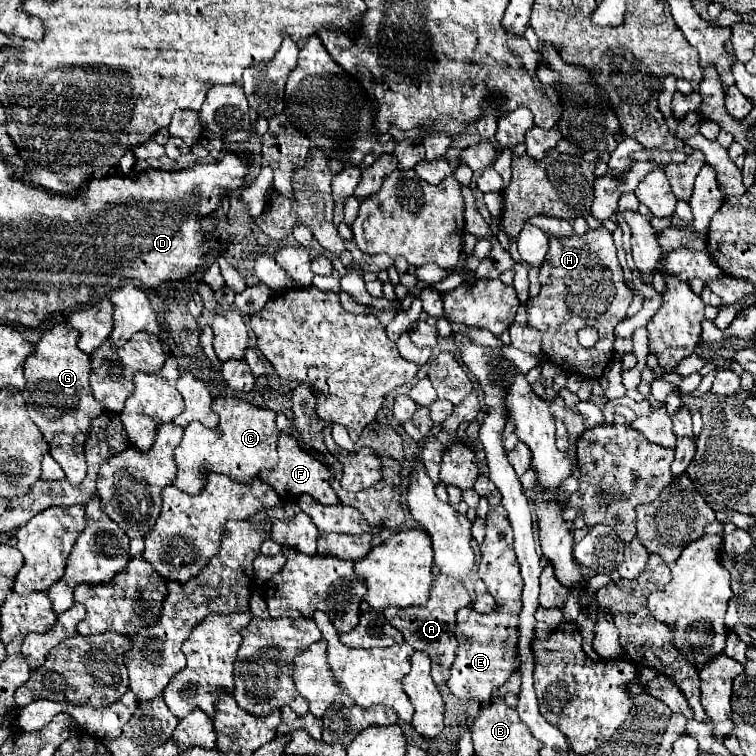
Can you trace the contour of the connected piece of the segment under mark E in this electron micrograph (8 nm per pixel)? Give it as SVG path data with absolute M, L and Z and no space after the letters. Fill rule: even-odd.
M497 505L487 513L487 535L481 543L481 563L479 577L489 587L489 593L497 601L497 609L490 614L477 613L471 606L461 608L457 615L455 635L459 639L457 657L451 667L451 677L447 687L459 699L489 699L495 687L501 687L511 673L519 669L519 607L521 607L521 591L523 579L519 575L519 563L515 559L515 551L511 547L511 525L507 519L507 511Z

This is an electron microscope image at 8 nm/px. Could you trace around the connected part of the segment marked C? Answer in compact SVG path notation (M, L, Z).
M217 399L213 403L213 411L219 415L219 429L221 429L221 435L217 431L211 431L207 427L203 427L201 423L193 421L191 425L185 427L185 433L183 433L183 439L181 443L177 445L175 449L175 461L177 461L177 477L173 481L173 485L185 493L191 493L191 495L199 495L201 493L201 479L199 479L199 473L201 469L205 471L215 471L215 473L223 473L239 483L251 483L255 477L259 477L261 471L265 469L275 469L275 463L279 461L277 457L277 425L275 425L275 413L269 411L269 409L259 409L259 407L253 407L245 401L239 401L239 399Z

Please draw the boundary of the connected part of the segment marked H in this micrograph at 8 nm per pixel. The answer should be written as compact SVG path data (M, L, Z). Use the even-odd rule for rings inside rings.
M601 225L599 229L587 231L583 237L551 237L549 251L539 269L539 283L541 293L527 301L527 325L541 331L545 357L563 371L587 379L599 379L613 359L615 323L625 319L633 301L631 289L623 279L613 235ZM587 325L597 329L601 335L597 345L591 349L577 343L577 331Z

